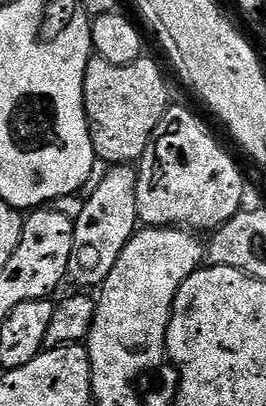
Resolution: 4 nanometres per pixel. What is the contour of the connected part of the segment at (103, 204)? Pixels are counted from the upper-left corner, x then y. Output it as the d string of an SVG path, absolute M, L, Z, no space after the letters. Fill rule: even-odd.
M130 164L111 165L109 172L100 180L94 190L90 190L90 199L82 206L82 211L74 218L74 262L77 269L72 278L79 282L79 287L101 287L103 280L112 272L120 252L128 240L139 229L138 209L136 208L136 184L138 171ZM78 266L82 270L78 270Z

